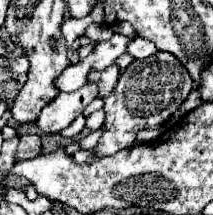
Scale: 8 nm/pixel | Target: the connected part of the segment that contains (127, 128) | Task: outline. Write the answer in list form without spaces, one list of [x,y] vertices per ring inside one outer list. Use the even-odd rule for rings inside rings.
[[[156,52],[146,60],[134,60],[120,76],[110,98],[104,100],[104,134],[94,146],[94,156],[112,156],[118,150],[130,148],[136,132],[144,128],[158,128],[178,110],[178,106],[186,100],[190,90],[194,88],[194,80],[182,68],[182,64],[170,56],[168,52]]]

